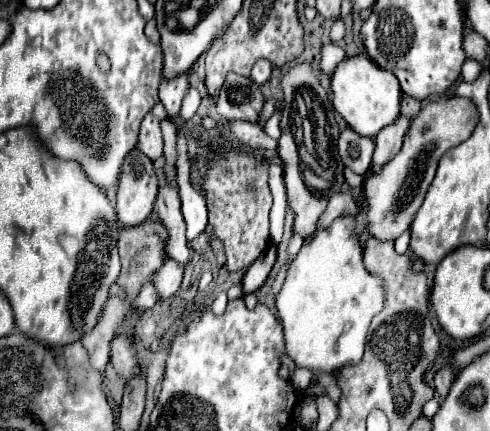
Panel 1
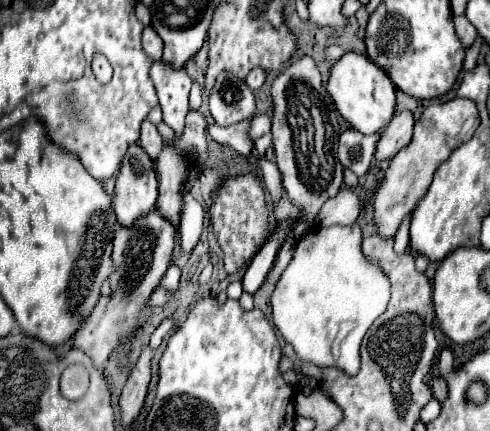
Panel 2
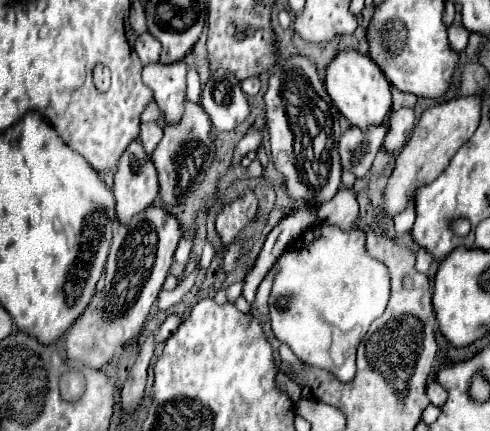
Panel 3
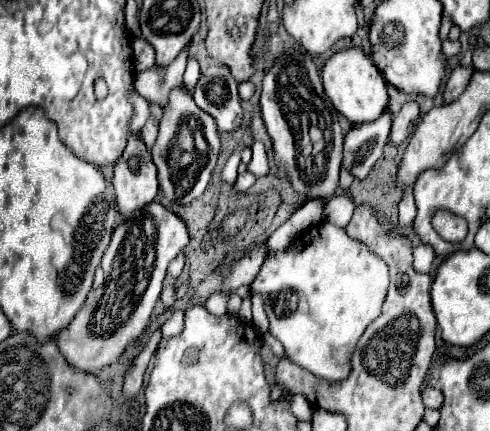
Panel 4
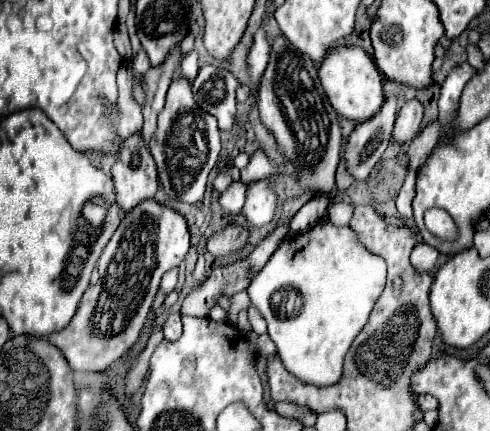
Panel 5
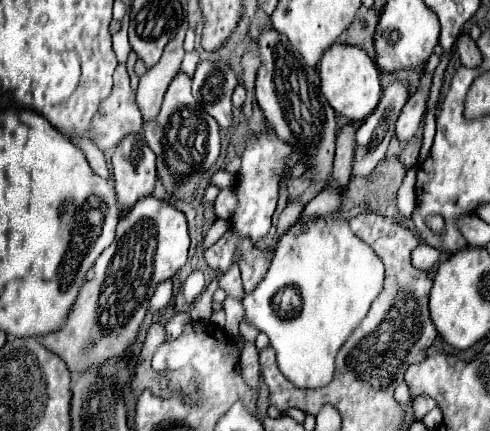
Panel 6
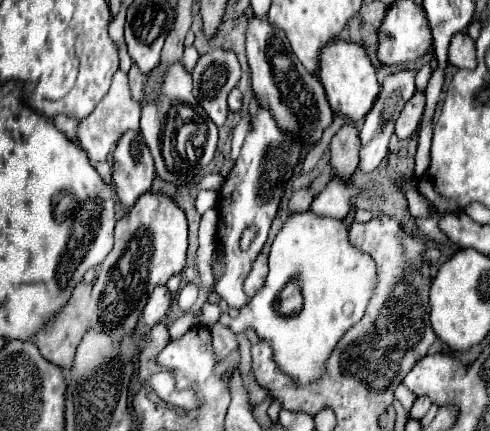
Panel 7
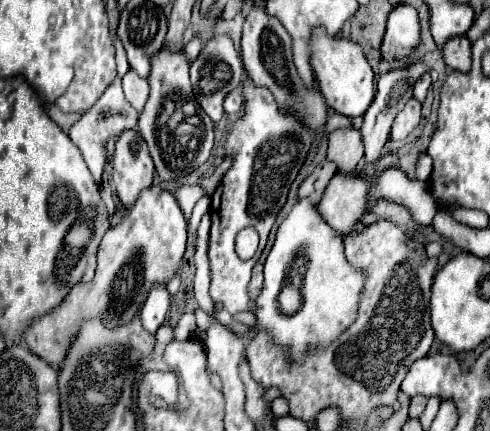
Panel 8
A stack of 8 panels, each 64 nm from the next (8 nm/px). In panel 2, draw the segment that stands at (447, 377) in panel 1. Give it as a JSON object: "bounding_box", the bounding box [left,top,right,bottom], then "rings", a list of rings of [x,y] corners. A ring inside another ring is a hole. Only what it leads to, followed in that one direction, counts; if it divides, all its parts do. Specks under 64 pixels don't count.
{"bounding_box":[432,378,448,404],"rings":[[[434,378],[432,380],[432,394],[434,394],[434,400],[438,400],[440,404],[446,400],[448,386],[446,386],[446,382],[442,378]]]}

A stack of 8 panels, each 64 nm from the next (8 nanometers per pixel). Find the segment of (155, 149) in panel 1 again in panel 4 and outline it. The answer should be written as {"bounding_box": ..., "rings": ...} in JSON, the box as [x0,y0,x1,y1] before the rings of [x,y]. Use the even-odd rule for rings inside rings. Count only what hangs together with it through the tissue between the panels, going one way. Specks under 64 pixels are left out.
{"bounding_box":[140,116,158,148],"rings":[[[150,116],[150,118],[146,120],[146,124],[144,124],[144,128],[140,130],[140,138],[144,140],[144,144],[146,144],[148,148],[152,148],[156,136],[158,136],[158,122]]]}

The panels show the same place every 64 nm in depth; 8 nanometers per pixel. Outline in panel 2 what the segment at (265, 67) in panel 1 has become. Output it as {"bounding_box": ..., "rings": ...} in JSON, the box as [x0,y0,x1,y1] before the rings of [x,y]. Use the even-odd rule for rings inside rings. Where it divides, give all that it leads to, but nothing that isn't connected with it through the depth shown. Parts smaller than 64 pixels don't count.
{"bounding_box":[244,70,266,90],"rings":[[[252,70],[244,82],[246,82],[246,86],[250,90],[258,90],[264,84],[264,78],[266,78],[266,72],[264,70]]]}

